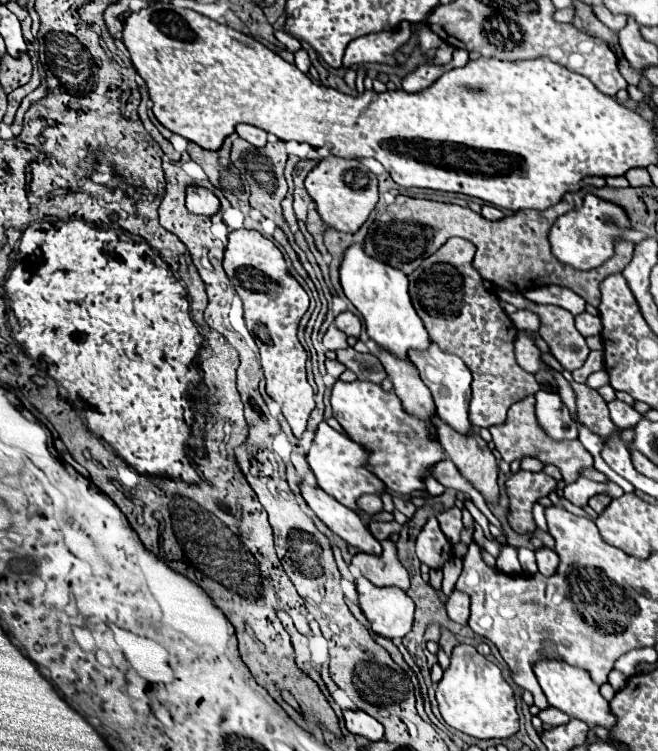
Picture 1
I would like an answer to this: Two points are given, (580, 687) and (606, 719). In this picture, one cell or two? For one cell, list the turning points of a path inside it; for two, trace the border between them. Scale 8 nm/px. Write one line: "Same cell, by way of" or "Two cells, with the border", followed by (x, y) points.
Same cell, by way of (596, 703)

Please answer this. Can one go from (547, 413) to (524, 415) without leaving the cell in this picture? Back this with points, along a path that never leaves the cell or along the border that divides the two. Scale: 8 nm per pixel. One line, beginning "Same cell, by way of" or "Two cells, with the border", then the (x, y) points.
Two cells, with the border (535, 395), (535, 412), (537, 415), (537, 422), (541, 425), (541, 428), (544, 429), (544, 431), (553, 440), (578, 439)

